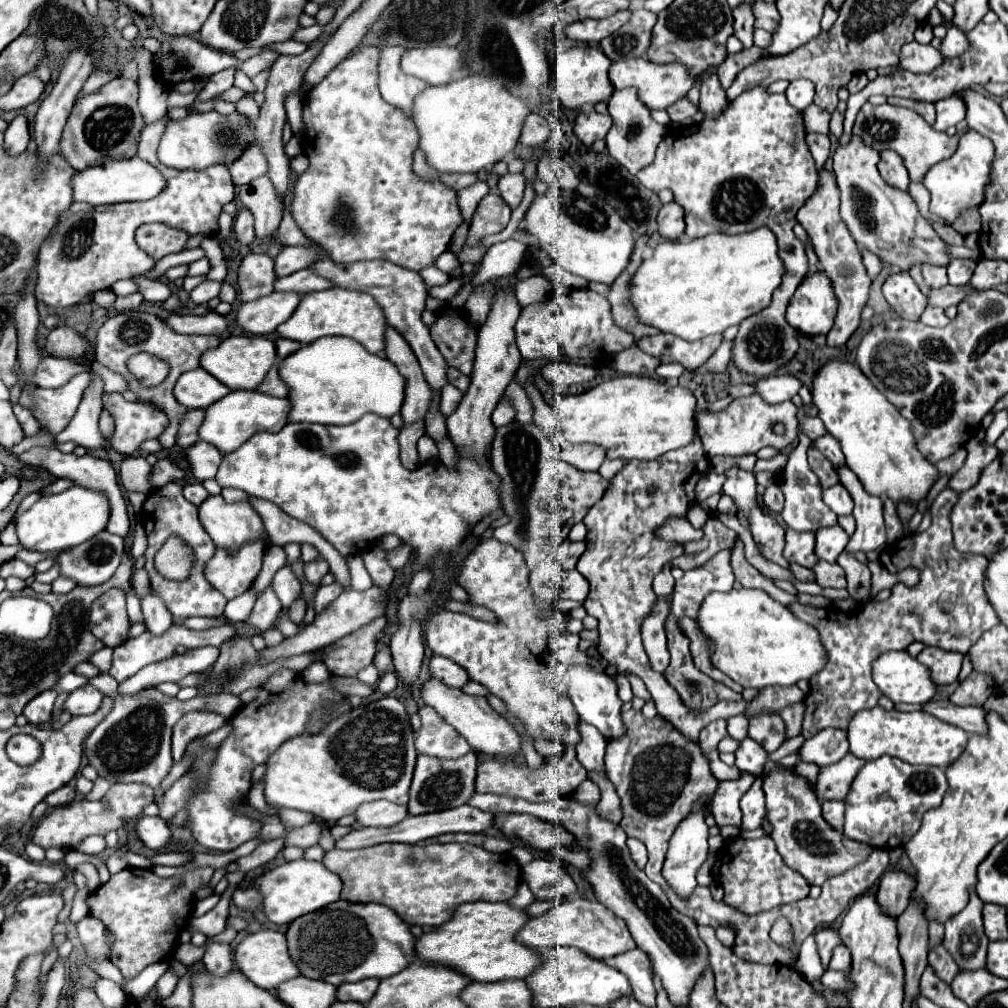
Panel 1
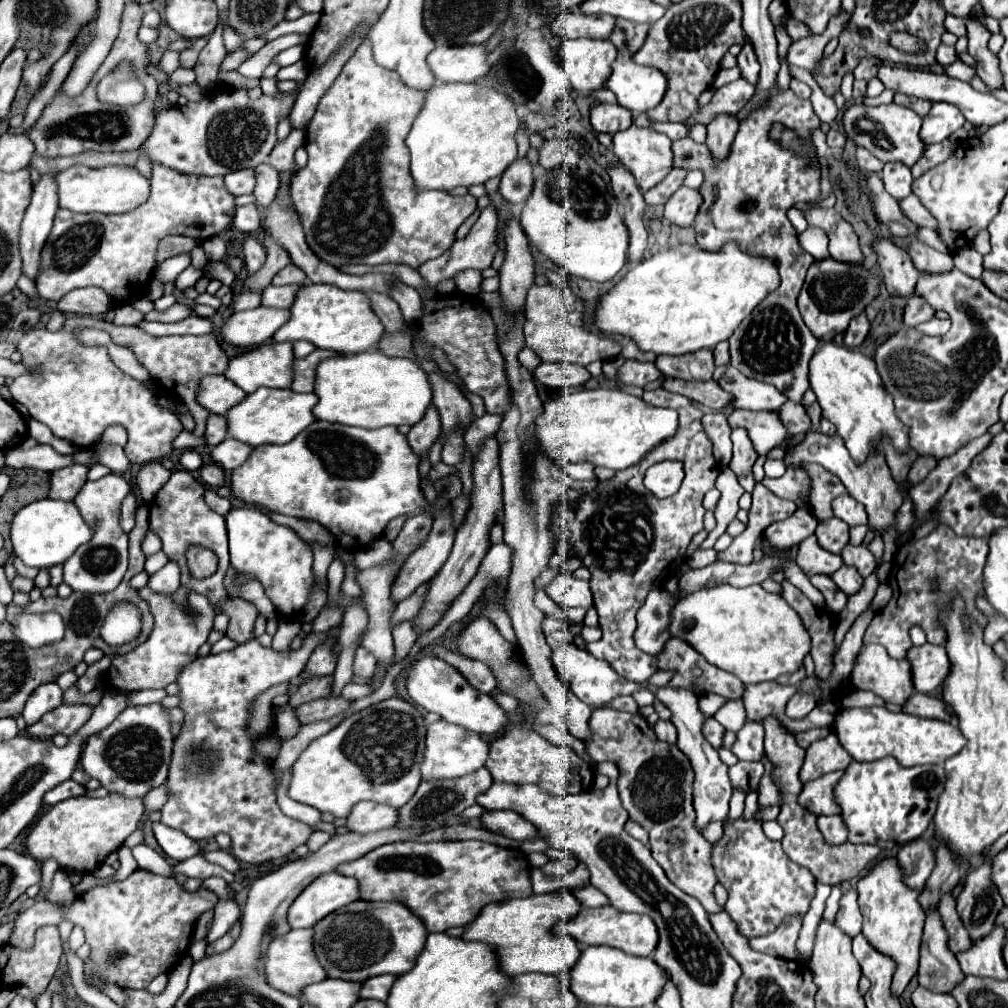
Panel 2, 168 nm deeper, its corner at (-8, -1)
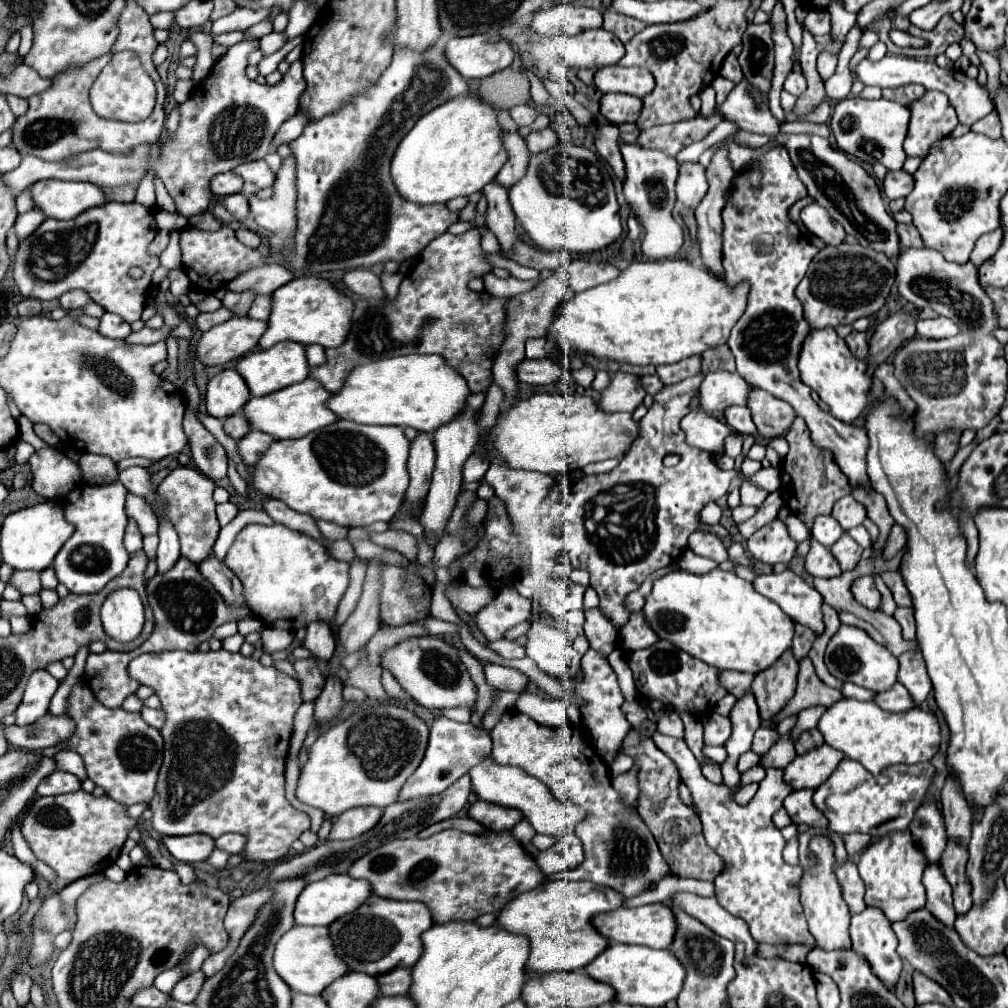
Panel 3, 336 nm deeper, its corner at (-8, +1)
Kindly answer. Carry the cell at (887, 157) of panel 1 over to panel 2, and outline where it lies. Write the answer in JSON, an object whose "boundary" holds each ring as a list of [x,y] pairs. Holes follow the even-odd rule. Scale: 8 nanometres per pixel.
{"boundary":[[[885,164],[881,172],[881,180],[885,184],[885,190],[897,200],[903,200],[911,194],[913,176],[905,164]]]}

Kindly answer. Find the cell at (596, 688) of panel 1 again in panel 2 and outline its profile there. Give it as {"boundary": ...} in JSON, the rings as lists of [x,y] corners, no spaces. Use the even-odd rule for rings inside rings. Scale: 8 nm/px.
{"boundary":[[[563,642],[559,648],[555,648],[555,650],[551,652],[551,662],[553,662],[553,666],[555,666],[559,678],[563,680],[563,684],[565,684],[567,688],[571,688],[573,694],[575,694],[579,700],[583,700],[585,704],[589,704],[591,708],[601,708],[603,704],[607,704],[609,700],[613,700],[613,698],[619,696],[619,694],[623,694],[623,696],[631,695],[637,688],[641,688],[641,686],[644,686],[645,689],[649,685],[664,686],[673,677],[673,671],[658,671],[650,680],[643,684],[625,680],[625,678],[621,678],[615,670],[611,670],[611,666],[609,666],[607,662],[603,662],[603,660],[599,660],[599,658],[593,658],[589,652],[577,648],[577,646],[571,644],[571,642]]]}

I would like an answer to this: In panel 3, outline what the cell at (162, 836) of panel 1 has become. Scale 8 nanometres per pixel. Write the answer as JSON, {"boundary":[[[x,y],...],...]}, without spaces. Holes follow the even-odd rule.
{"boundary":[[[191,834],[191,836],[179,836],[179,838],[163,836],[163,844],[175,860],[187,862],[187,864],[207,860],[211,850],[215,848],[215,840],[205,834]]]}

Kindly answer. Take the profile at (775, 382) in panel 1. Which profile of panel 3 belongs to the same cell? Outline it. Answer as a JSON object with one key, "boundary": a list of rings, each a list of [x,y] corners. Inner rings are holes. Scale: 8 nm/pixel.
{"boundary":[[[709,372],[699,388],[701,408],[707,412],[723,412],[727,406],[747,406],[751,386],[737,372]]]}

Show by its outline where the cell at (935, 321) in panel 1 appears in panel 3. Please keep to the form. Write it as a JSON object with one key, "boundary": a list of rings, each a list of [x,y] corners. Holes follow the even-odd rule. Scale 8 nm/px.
{"boundary":[[[937,316],[933,320],[919,320],[917,322],[917,334],[921,338],[931,338],[931,340],[941,340],[941,338],[949,338],[955,336],[959,332],[957,324],[951,318],[945,316]]]}

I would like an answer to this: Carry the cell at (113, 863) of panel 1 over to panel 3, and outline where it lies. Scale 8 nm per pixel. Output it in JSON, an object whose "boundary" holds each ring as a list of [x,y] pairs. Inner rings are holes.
{"boundary":[[[223,834],[215,840],[215,846],[229,854],[239,854],[243,850],[243,844],[245,844],[245,838],[241,834]]]}

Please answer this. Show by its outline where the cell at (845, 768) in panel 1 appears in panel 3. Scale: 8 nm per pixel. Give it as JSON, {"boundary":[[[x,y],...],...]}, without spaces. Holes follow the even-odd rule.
{"boundary":[[[795,790],[791,792],[783,806],[787,808],[789,816],[797,824],[807,824],[811,828],[823,828],[827,826],[827,818],[823,818],[821,810],[815,810],[815,804],[811,802],[815,790]]]}

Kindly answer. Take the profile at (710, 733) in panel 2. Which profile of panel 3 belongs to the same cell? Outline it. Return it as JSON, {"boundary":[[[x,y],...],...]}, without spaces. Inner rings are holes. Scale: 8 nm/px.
{"boundary":[[[666,711],[657,722],[657,731],[675,738],[684,737],[684,725],[676,712]]]}

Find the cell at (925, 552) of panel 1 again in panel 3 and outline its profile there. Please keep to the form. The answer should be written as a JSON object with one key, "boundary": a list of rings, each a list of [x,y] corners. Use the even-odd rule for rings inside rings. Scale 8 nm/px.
{"boundary":[[[785,568],[781,574],[777,572],[761,574],[753,582],[753,586],[763,596],[777,602],[793,622],[813,630],[815,636],[823,634],[825,624],[823,624],[823,614],[819,610],[823,598],[811,584],[807,584],[791,568]]]}

